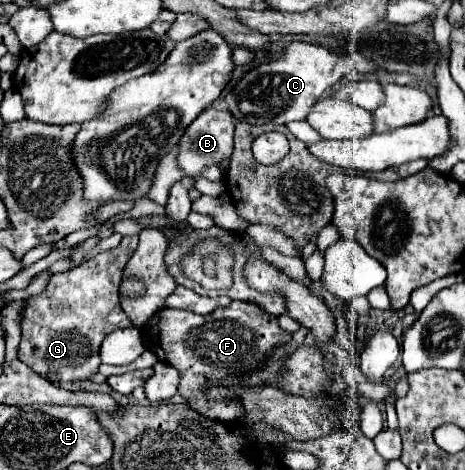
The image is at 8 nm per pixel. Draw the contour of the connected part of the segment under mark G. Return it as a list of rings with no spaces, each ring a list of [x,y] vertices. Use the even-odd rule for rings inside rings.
[[[123,237],[119,247],[103,251],[83,265],[51,277],[45,293],[31,297],[23,309],[19,357],[51,383],[83,381],[97,373],[99,347],[107,333],[129,327],[131,321],[119,305],[117,285],[139,237]]]

